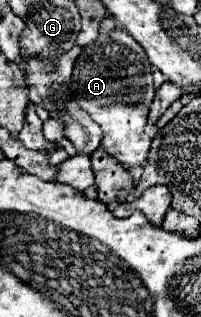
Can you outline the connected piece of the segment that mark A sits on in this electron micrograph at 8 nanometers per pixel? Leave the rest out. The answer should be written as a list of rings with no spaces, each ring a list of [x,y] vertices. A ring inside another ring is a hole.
[[[114,29],[108,35],[98,35],[98,39],[94,43],[90,43],[88,47],[84,47],[80,57],[76,59],[70,89],[72,89],[78,105],[102,127],[104,137],[102,137],[100,147],[108,155],[112,155],[118,163],[122,163],[124,167],[142,165],[146,161],[146,155],[150,149],[150,137],[144,133],[144,127],[146,127],[146,119],[148,119],[148,109],[150,109],[154,93],[156,93],[152,87],[152,65],[146,59],[146,53],[142,51],[142,47],[126,31],[120,31],[120,29]]]

